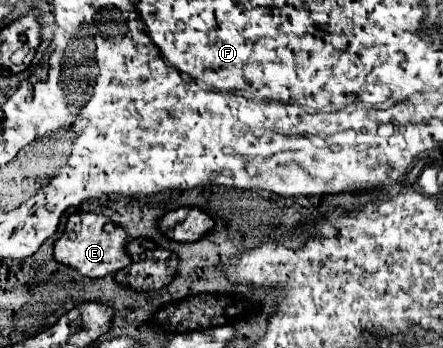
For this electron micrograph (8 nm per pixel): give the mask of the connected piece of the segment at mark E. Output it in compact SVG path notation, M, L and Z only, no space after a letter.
M74 213L68 217L62 237L54 243L54 259L62 265L76 269L80 275L100 279L130 265L130 257L126 255L124 245L126 245L126 231L110 223L106 215Z

